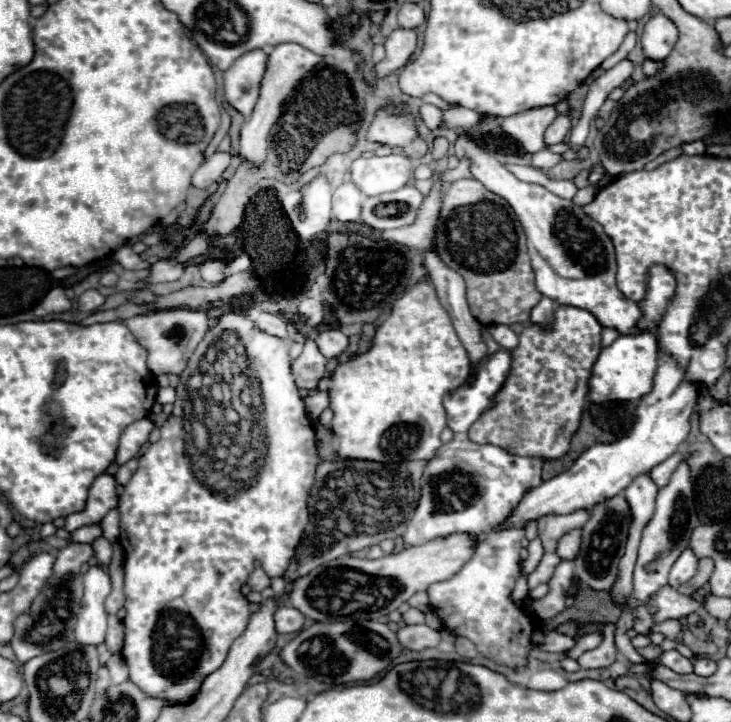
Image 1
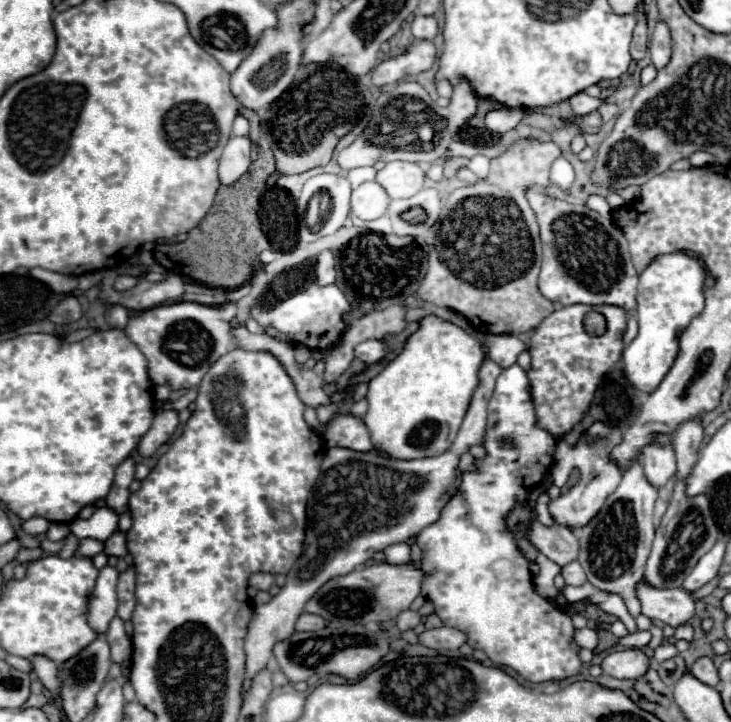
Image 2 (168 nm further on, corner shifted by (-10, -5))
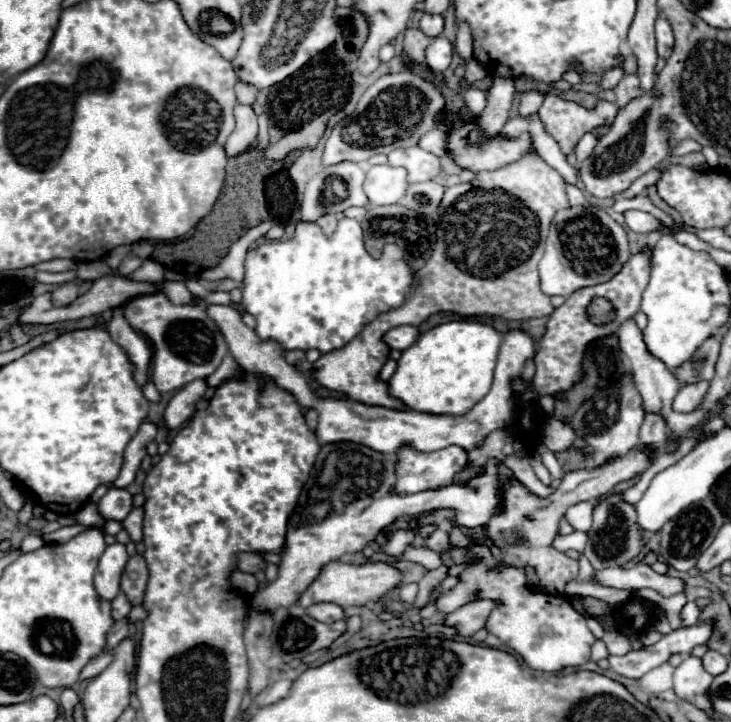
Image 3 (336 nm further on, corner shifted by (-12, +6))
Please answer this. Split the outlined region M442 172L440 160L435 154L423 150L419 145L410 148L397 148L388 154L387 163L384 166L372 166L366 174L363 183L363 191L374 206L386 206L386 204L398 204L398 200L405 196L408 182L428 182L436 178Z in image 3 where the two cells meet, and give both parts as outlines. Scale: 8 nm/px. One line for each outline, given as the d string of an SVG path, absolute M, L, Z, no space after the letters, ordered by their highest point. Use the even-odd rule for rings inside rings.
M419 145L410 148L397 148L388 154L387 163L390 166L405 168L407 182L428 182L436 178L442 168L435 154L423 150Z
M388 163L384 166L372 166L363 183L363 191L374 206L398 204L407 188L405 168L390 166Z

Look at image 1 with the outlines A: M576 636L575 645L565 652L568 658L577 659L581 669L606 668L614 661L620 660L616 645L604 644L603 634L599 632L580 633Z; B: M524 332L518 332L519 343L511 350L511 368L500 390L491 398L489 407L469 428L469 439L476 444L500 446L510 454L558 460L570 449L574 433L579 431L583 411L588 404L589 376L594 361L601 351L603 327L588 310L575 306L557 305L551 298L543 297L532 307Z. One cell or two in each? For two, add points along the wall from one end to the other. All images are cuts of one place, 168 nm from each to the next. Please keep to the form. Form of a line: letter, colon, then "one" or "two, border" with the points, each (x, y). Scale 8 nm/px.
A: two, border (603, 639), (595, 647), (587, 649), (577, 659)
B: two, border (558, 305), (554, 313), (553, 328), (550, 331), (543, 331), (532, 324), (528, 324)

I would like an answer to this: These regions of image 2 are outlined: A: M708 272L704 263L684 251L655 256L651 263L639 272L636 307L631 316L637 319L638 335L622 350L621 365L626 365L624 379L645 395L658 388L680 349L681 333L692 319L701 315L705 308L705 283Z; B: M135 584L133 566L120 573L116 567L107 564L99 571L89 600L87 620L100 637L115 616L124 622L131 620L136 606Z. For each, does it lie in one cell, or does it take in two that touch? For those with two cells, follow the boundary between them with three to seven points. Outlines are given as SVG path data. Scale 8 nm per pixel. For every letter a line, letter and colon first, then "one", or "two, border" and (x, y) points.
A: one
B: two, border (120, 573), (116, 581), (117, 615)

